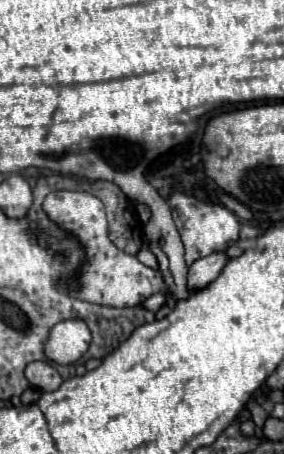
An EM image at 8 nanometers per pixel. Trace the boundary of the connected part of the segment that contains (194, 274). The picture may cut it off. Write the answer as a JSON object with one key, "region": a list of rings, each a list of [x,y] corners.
{"region":[[[212,253],[210,257],[202,257],[194,261],[188,269],[188,291],[200,291],[208,283],[212,283],[220,275],[226,261],[228,259],[224,253]]]}

